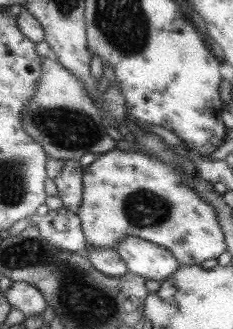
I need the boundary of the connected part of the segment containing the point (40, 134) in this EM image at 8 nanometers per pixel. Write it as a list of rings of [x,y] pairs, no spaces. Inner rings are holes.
[[[52,55],[42,62],[37,90],[33,98],[22,106],[20,121],[23,130],[41,145],[49,159],[79,160],[87,153],[101,155],[115,149],[117,135],[103,112],[95,107],[81,81]]]

